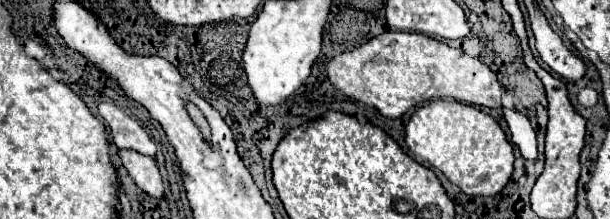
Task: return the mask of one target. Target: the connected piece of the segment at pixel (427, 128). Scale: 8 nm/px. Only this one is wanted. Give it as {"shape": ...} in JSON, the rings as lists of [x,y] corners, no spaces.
{"shape":[[[432,99],[414,111],[406,125],[408,149],[440,169],[454,185],[472,197],[500,193],[514,171],[514,151],[496,119],[474,105]]]}

